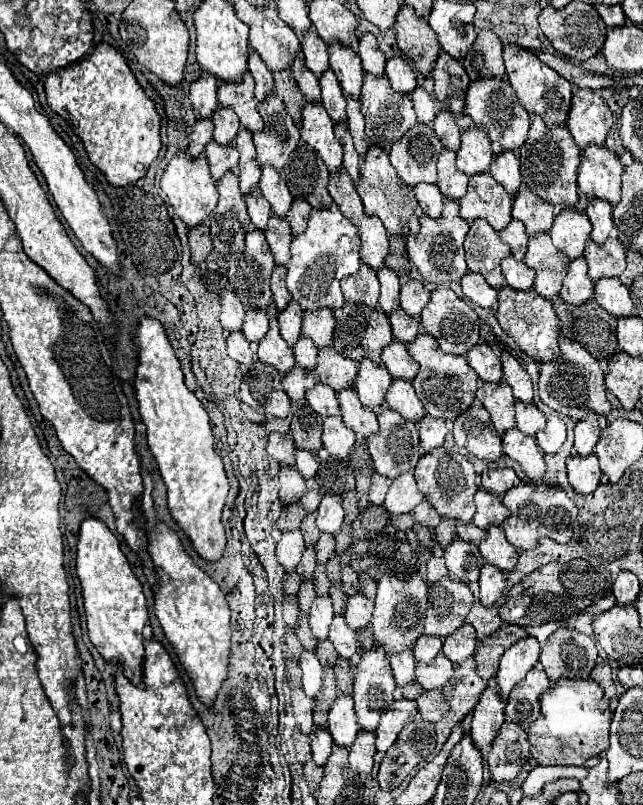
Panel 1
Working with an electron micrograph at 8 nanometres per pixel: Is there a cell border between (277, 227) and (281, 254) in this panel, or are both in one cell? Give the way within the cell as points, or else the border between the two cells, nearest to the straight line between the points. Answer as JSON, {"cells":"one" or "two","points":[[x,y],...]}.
{"cells":"one","points":[[282,241]]}

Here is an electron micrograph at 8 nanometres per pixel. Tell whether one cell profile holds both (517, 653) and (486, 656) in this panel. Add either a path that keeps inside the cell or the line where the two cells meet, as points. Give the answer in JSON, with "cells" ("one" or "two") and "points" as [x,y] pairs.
{"cells":"two","points":[[493,681],[497,676],[500,658],[502,658],[504,652],[512,644],[516,644],[518,640],[523,640],[532,635]]}

